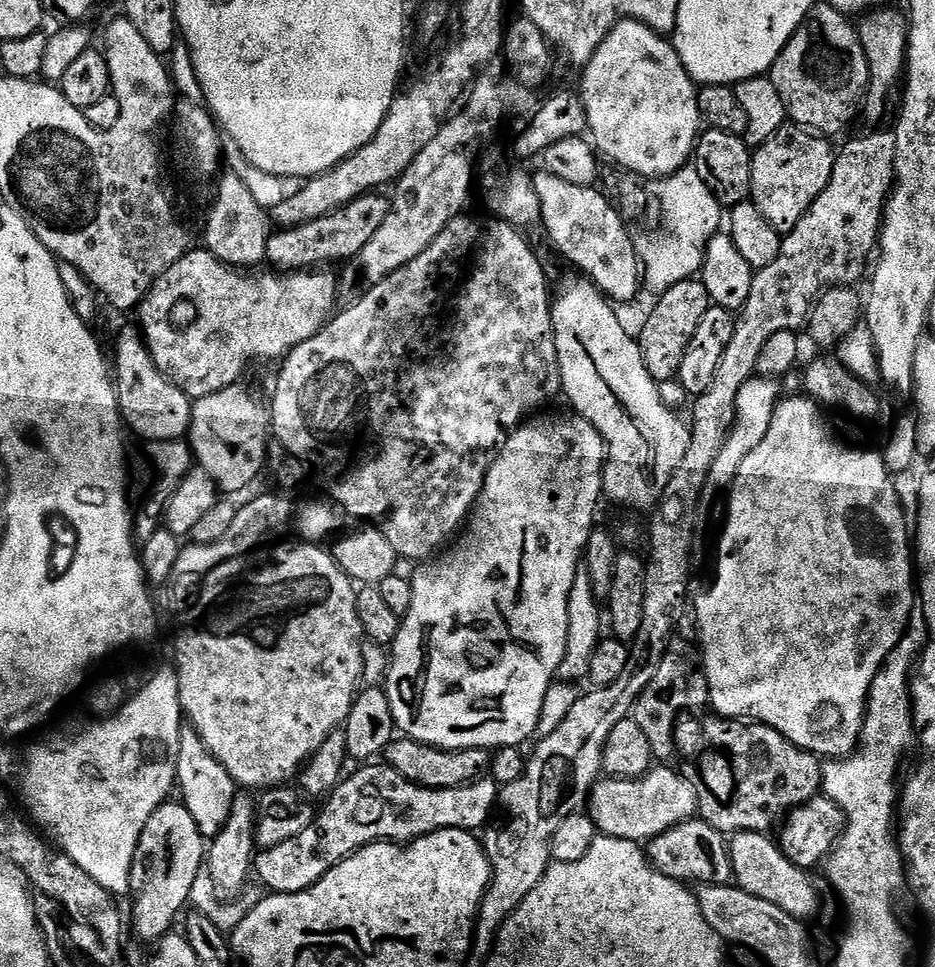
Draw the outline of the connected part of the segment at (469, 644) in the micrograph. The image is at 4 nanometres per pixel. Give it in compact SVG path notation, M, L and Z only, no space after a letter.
M575 414L567 415L541 415L539 418L529 419L504 441L491 466L488 467L476 506L472 509L466 527L459 533L458 539L443 554L421 563L416 569L412 579L414 602L410 602L410 610L400 620L397 638L390 645L390 663L386 681L394 722L397 729L409 740L457 752L463 748L489 750L514 748L523 745L523 740L533 739L538 718L542 714L542 702L546 698L546 690L557 679L556 671L566 654L570 590L576 581L576 569L582 564L584 548L588 545L588 535L592 533L594 527L592 519L596 516L596 503L602 500L604 490L606 463L604 440L589 420L583 420L581 416Z

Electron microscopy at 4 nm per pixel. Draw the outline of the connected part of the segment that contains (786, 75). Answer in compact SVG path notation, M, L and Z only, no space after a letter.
M831 2L817 3L808 19L792 35L782 54L778 54L770 73L774 86L778 86L778 94L782 94L782 102L786 106L791 123L828 138L846 131L855 122L856 115L865 107L870 87L868 58L862 48L860 33L857 25L848 20L851 19L838 11Z

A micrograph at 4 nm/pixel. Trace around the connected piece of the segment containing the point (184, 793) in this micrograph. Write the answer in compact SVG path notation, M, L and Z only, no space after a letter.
M199 742L181 743L180 757L178 758L178 774L176 775L176 788L179 799L184 808L190 810L190 818L194 818L194 826L204 835L205 841L211 842L226 822L230 822L230 810L234 810L234 802L238 795L238 785L234 777L210 754L210 750Z

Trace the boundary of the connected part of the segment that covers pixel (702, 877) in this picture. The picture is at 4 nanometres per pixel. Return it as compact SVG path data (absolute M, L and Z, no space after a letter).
M693 818L687 820L685 824L679 824L670 830L666 830L662 834L658 834L654 839L647 841L646 855L652 861L652 866L656 871L666 874L672 880L681 882L697 880L697 885L700 886L705 884L726 884L733 879L729 847L730 844L726 839L725 833L714 830L714 826L710 826L705 820Z

